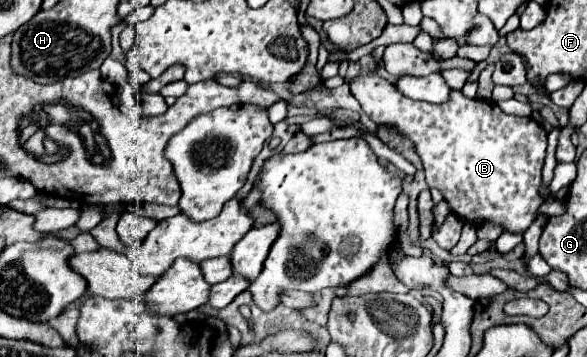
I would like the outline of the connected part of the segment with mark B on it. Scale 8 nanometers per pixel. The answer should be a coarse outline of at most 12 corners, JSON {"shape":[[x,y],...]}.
{"shape":[[379,75],[351,93],[413,141],[461,221],[525,233],[547,131],[451,91],[413,101]]}

